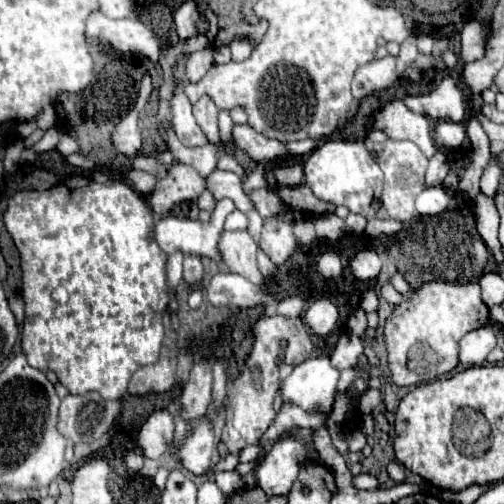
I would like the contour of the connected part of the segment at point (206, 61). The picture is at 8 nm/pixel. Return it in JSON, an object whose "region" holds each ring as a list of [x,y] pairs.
{"region":[[[210,49],[194,51],[188,57],[188,63],[186,63],[186,77],[188,77],[188,81],[192,81],[192,83],[200,81],[212,63],[214,63],[214,57],[212,57]]]}

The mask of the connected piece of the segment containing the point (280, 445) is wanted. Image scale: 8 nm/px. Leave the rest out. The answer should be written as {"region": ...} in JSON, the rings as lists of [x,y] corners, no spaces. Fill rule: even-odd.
{"region":[[[282,437],[272,445],[272,451],[256,471],[258,485],[268,497],[286,495],[302,463],[306,461],[306,443],[298,437]]]}

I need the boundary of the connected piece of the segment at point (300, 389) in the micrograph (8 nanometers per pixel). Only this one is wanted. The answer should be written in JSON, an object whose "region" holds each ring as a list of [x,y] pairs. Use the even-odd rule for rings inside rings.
{"region":[[[310,357],[296,365],[290,377],[282,383],[282,399],[300,405],[312,413],[320,409],[328,413],[334,405],[334,391],[340,379],[340,371],[330,365],[328,357]]]}

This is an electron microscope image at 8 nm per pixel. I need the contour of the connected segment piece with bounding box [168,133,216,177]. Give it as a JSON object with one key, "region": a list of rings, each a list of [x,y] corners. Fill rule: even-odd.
{"region":[[[170,133],[168,149],[172,151],[176,161],[194,167],[202,177],[208,177],[216,169],[216,147],[214,145],[190,149],[190,147],[182,145],[174,133]]]}

